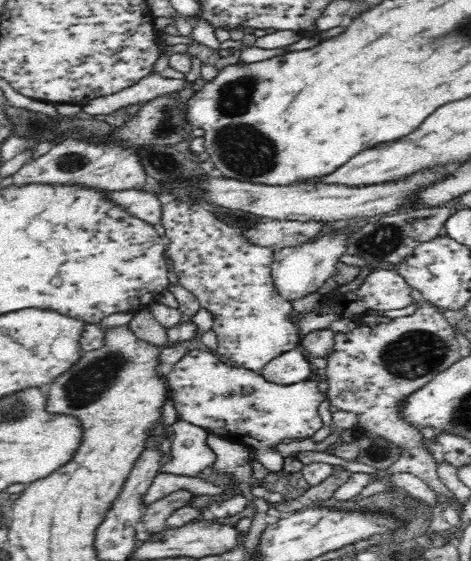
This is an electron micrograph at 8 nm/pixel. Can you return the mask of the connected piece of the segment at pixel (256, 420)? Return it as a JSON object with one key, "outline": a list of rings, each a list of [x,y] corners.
{"outline":[[[191,350],[169,372],[170,398],[177,411],[177,421],[185,421],[199,426],[209,433],[236,444],[245,444],[255,449],[255,460],[267,471],[283,471],[283,457],[277,450],[277,444],[289,438],[311,438],[323,428],[323,420],[319,416],[319,405],[326,398],[319,391],[315,381],[305,380],[295,384],[280,385],[271,382],[258,371],[252,371],[235,365],[228,366],[212,351]]]}

